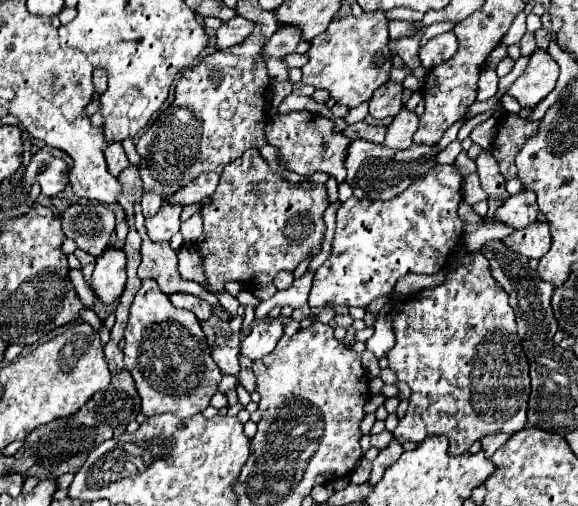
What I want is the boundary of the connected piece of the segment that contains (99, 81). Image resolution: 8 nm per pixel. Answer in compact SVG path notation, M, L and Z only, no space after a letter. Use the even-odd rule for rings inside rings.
M94 68L94 88L96 88L96 94L102 94L108 86L108 74L104 68Z

